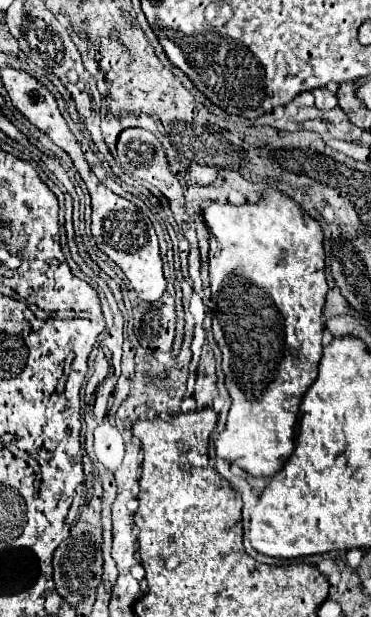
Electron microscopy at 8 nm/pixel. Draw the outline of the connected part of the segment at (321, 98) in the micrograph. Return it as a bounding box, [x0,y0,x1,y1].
[313,89,337,109]

